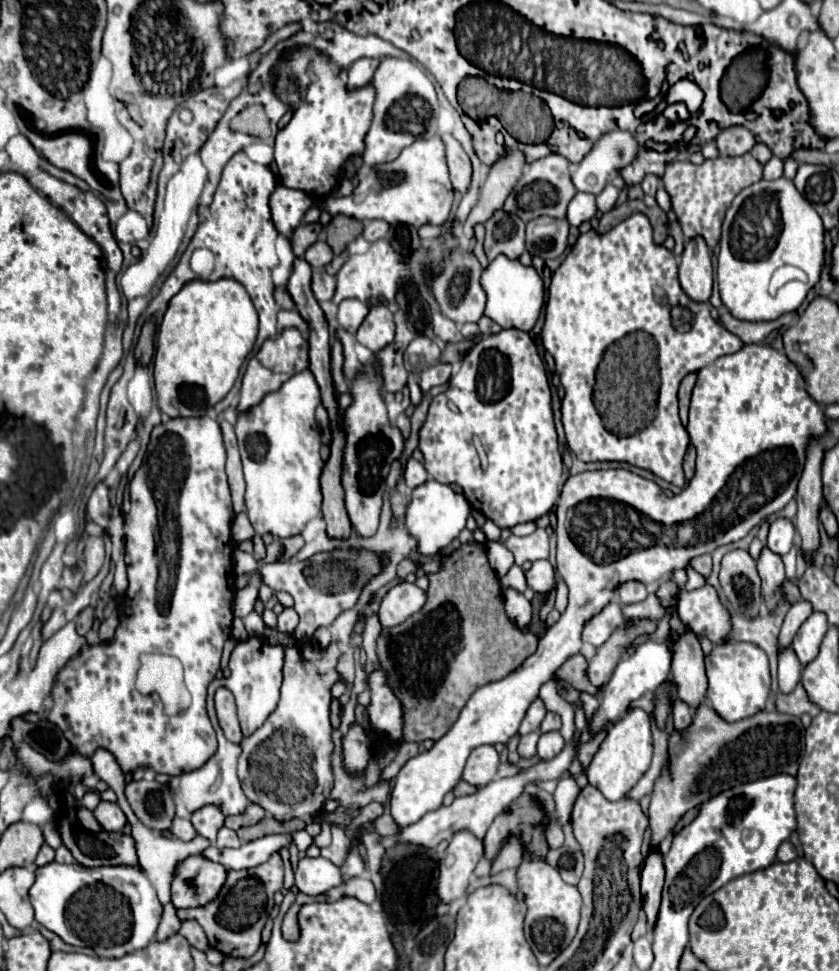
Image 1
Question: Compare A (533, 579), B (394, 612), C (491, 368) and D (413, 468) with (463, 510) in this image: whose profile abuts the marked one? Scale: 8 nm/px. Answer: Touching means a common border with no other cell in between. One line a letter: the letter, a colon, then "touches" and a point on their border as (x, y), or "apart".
A: apart
B: apart
C: touches (439, 481)
D: touches (421, 483)

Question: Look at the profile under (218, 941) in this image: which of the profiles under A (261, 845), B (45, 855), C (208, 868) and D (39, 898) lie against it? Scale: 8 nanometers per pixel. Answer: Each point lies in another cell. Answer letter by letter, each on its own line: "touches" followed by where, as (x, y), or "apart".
A: touches (255, 866)
B: apart
C: touches (201, 905)
D: touches (161, 917)

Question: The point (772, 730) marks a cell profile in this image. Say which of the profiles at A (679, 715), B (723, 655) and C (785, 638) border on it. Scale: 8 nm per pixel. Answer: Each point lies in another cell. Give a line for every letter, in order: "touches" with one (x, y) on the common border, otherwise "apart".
A: touches (687, 726)
B: touches (732, 721)
C: apart

